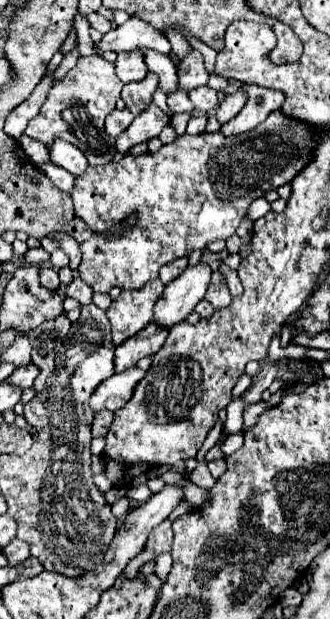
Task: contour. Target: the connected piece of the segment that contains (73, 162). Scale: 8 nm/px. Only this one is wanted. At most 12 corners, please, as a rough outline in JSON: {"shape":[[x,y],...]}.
{"shape":[[57,139],[51,145],[51,163],[79,177],[87,157],[71,143]]}

